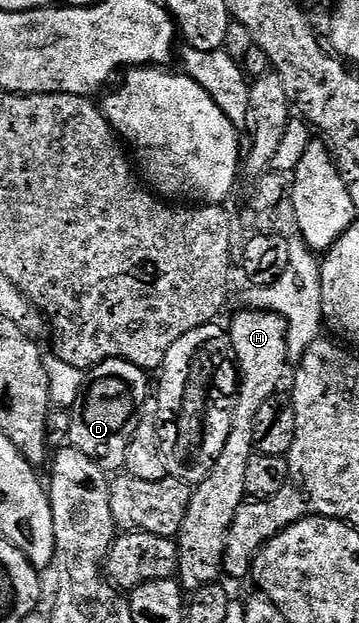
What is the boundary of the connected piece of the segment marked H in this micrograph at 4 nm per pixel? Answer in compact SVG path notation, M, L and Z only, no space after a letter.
M245 308L242 314L234 316L233 323L227 326L227 333L239 375L237 396L233 403L233 426L217 463L204 480L196 483L181 532L175 539L179 582L189 592L216 583L220 579L217 577L222 577L229 529L235 520L235 512L247 498L247 464L255 453L251 436L255 412L259 412L265 401L278 393L277 385L285 374L285 358L290 357L287 327L280 314L260 308Z

